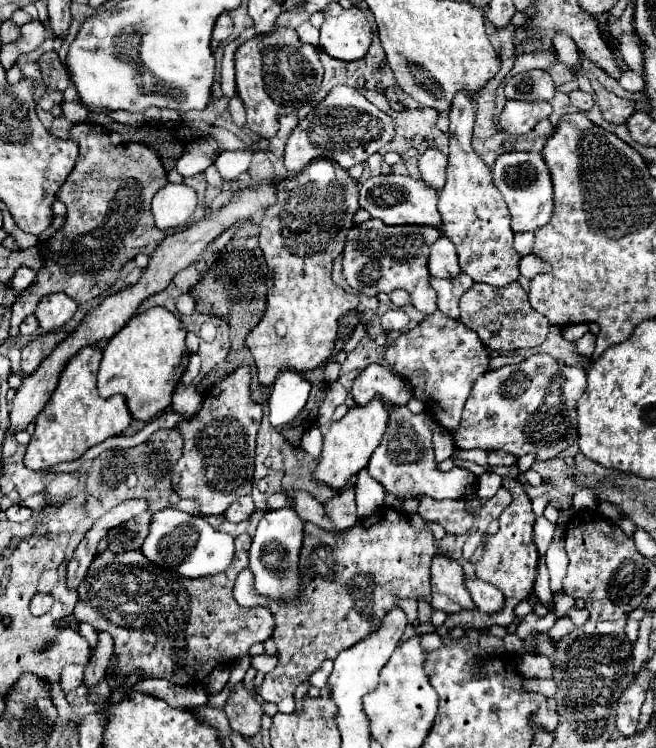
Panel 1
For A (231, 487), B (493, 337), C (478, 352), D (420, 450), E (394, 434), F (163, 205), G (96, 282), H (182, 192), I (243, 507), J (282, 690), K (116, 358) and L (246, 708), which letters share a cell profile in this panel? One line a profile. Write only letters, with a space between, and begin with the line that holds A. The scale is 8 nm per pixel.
A
B
C
D E
F H
G
I
J
K
L

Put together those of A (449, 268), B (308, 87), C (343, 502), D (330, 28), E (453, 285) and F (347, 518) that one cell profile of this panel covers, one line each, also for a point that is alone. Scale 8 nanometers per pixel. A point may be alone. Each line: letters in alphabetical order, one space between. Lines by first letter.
A
B
C F
D
E

